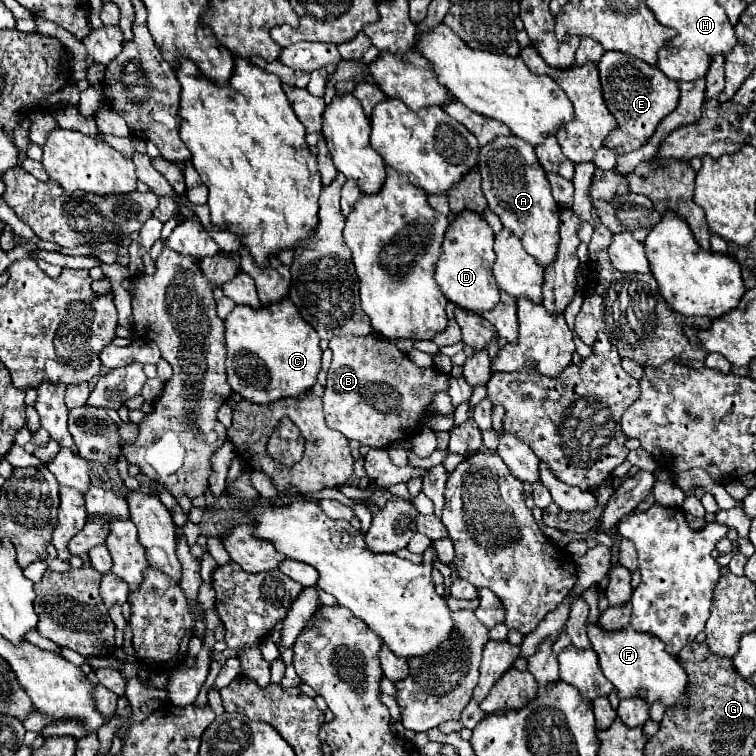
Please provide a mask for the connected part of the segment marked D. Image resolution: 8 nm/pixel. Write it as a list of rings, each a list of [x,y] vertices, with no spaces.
[[[460,213],[458,217],[450,219],[442,243],[442,253],[438,257],[434,271],[434,279],[448,301],[476,313],[490,311],[496,307],[500,299],[500,289],[492,273],[494,263],[492,247],[494,247],[494,233],[492,227],[484,221],[484,217],[478,217],[478,213]]]

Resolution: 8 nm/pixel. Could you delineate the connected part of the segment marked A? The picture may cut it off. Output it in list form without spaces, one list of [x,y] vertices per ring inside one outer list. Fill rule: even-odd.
[[[496,137],[488,145],[480,147],[478,169],[482,173],[482,191],[488,199],[488,207],[500,217],[502,225],[516,233],[532,257],[540,265],[550,265],[558,251],[558,205],[552,197],[546,171],[538,165],[532,145],[526,145],[520,137]]]

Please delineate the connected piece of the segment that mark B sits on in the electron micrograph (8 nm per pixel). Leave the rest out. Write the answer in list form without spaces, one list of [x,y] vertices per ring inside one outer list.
[[[372,333],[366,337],[332,337],[330,349],[334,353],[332,365],[328,369],[328,383],[324,391],[324,413],[330,429],[340,431],[348,439],[356,439],[372,449],[386,449],[392,443],[402,443],[410,437],[414,427],[424,423],[422,413],[432,403],[436,391],[448,389],[448,375],[436,369],[416,367],[406,353],[388,343],[386,339],[376,339]]]

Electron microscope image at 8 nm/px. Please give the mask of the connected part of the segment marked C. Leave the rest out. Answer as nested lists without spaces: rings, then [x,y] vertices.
[[[286,297],[286,301],[276,301],[274,305],[264,305],[260,309],[250,309],[250,305],[236,305],[234,311],[224,321],[226,327],[226,371],[228,383],[234,393],[242,395],[252,403],[270,403],[284,397],[300,397],[312,389],[320,371],[320,337],[314,329],[302,321],[296,305]]]

